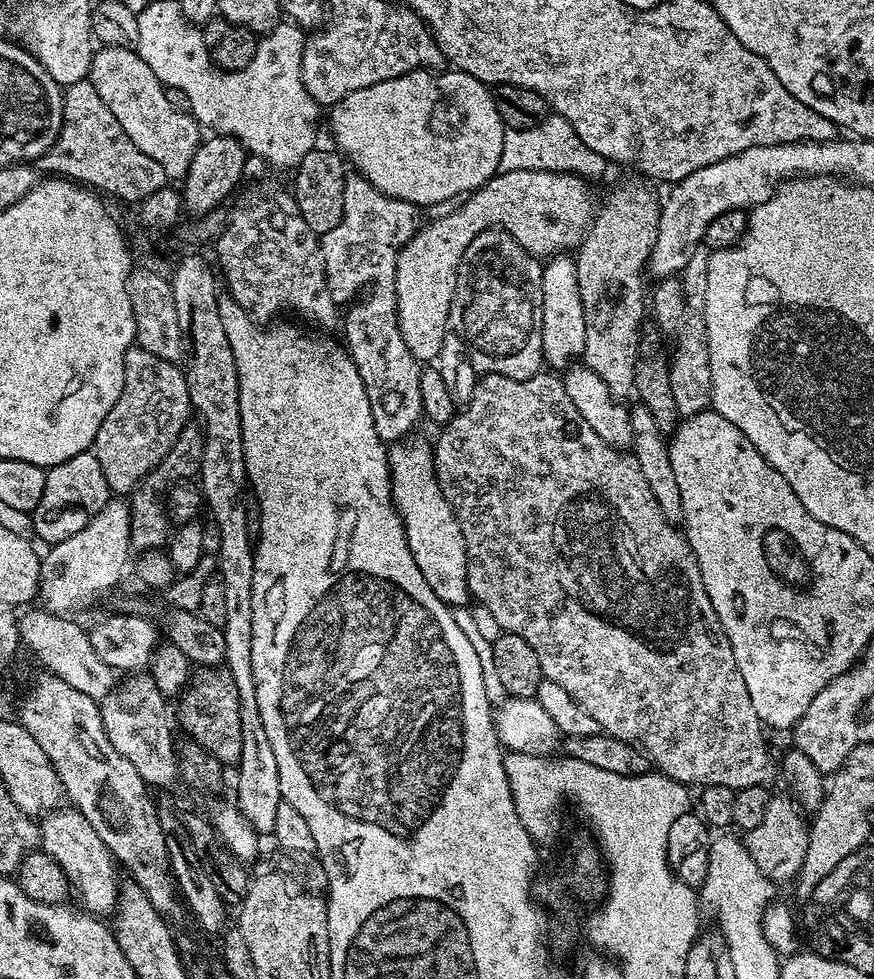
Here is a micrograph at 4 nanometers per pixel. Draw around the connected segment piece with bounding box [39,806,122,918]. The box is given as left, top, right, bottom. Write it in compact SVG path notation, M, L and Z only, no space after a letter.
M56 806L52 811L44 813L39 821L40 844L48 856L58 862L58 866L66 874L69 885L80 895L83 911L104 918L116 911L116 899L120 893L121 877L116 877L118 863L106 843L98 838L94 826L82 818L79 810L71 806Z

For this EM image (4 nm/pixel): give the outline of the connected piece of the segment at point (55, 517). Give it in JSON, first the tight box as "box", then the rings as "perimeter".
{"box":[30,450,109,545],"perimeter":[[[89,450],[74,454],[74,458],[66,458],[66,462],[47,469],[45,489],[36,508],[30,513],[31,531],[36,531],[35,539],[45,540],[45,545],[62,542],[78,534],[78,530],[82,530],[82,526],[86,526],[90,518],[94,518],[94,514],[98,514],[98,510],[108,504],[109,499],[106,474],[102,474],[102,466],[98,466],[96,453]]]}

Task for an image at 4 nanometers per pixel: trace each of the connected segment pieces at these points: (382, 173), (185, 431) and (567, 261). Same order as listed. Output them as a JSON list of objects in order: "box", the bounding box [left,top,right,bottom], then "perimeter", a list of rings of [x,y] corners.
[{"box":[331,70,506,206],"perimeter":[[[421,70],[419,72],[407,72],[398,78],[390,78],[386,82],[378,82],[374,86],[366,86],[362,90],[354,90],[346,94],[346,98],[339,100],[337,104],[331,105],[332,112],[332,136],[336,139],[335,147],[346,157],[347,163],[352,164],[359,175],[365,176],[367,180],[382,194],[390,198],[405,200],[417,206],[423,204],[444,204],[447,200],[455,201],[465,194],[474,192],[483,186],[492,176],[499,172],[499,159],[502,156],[504,131],[506,129],[498,110],[495,109],[493,89],[484,84],[478,78],[459,70]]]},{"box":[130,422,204,550],"perimeter":[[[189,422],[184,425],[178,438],[174,438],[174,446],[170,446],[166,458],[162,458],[162,462],[158,462],[158,466],[154,466],[154,470],[147,472],[130,493],[130,511],[132,514],[130,545],[133,549],[148,550],[153,546],[164,546],[169,543],[170,521],[166,507],[166,493],[178,481],[192,480],[199,473],[202,462],[204,430],[199,423],[195,423]]]},{"box":[542,254,586,370],"perimeter":[[[557,254],[543,265],[542,274],[542,350],[544,362],[549,369],[564,370],[581,355],[586,342],[586,318],[582,310],[582,294],[578,294],[578,270],[576,258],[572,254]]]}]

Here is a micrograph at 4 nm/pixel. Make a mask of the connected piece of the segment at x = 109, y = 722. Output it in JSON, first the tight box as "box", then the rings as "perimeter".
{"box":[99,674,177,788],"perimeter":[[[132,674],[127,678],[129,680],[121,679],[111,694],[99,701],[100,717],[102,718],[102,726],[106,730],[106,738],[110,738],[110,746],[114,746],[114,750],[118,750],[118,754],[122,754],[122,758],[126,758],[126,762],[130,762],[130,766],[134,766],[134,770],[138,770],[138,774],[145,784],[149,786],[157,784],[158,787],[164,788],[167,784],[177,783],[176,746],[174,735],[172,736],[172,728],[168,725],[170,708],[164,705],[167,704],[166,698],[158,690],[151,675]]]}

